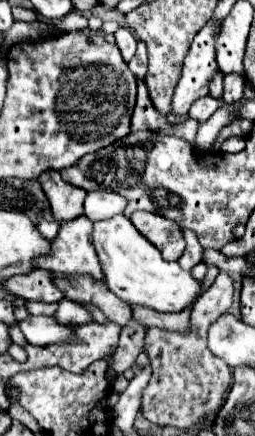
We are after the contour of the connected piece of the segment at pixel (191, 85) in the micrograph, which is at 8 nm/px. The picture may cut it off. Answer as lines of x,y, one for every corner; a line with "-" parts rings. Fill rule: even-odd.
207,22
205,28
195,36
189,54
185,56
183,76
173,94
173,106
171,106
173,116
185,116
189,112
189,106
197,98
209,94
209,80
217,70
213,50
219,30
221,30
219,26

